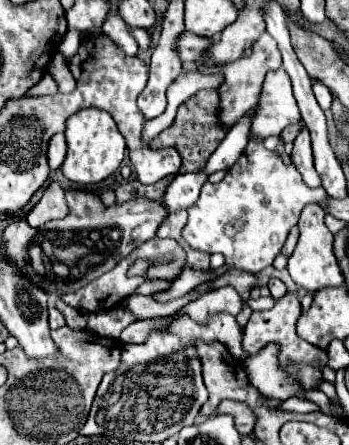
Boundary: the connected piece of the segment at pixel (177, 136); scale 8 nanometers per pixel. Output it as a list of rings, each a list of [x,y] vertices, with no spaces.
[[[200,90],[200,92],[196,92],[192,98],[188,98],[186,102],[180,104],[174,124],[170,128],[162,130],[156,138],[152,138],[150,148],[158,150],[158,148],[174,146],[182,156],[180,172],[196,172],[196,170],[204,168],[206,160],[216,150],[216,144],[220,144],[222,138],[228,132],[218,122],[218,110],[220,110],[220,96],[218,96],[216,90]]]

